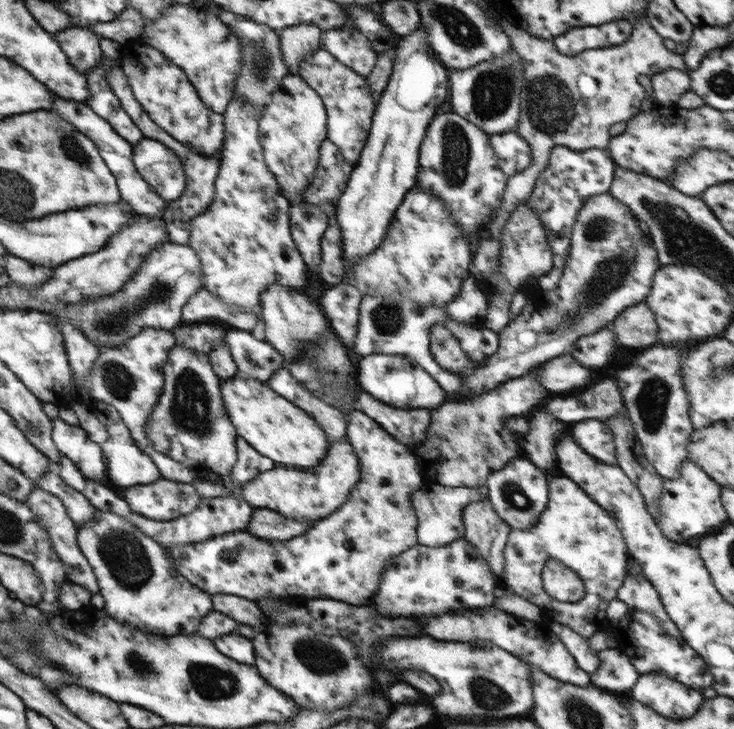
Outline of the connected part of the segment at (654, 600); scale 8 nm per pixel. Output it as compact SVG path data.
M641 574L637 576L627 575L623 586L619 588L618 598L625 602L630 609L647 612L656 617L659 625L670 636L681 638L681 632L676 623L668 616L658 592L654 590L653 584Z

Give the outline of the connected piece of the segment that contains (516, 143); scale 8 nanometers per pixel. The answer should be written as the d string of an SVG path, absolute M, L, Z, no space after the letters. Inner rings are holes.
M516 132L493 134L491 146L508 176L514 176L532 164L530 145Z

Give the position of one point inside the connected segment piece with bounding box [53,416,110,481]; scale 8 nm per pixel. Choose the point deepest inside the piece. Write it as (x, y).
(73, 441)

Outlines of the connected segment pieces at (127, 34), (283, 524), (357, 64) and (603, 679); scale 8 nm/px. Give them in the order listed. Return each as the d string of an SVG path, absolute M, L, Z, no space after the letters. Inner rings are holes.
M126 7L116 20L112 22L97 22L88 28L102 38L124 44L129 40L142 37L144 22L142 13L136 11L134 7Z
M254 508L246 531L262 540L286 542L295 536L304 534L310 528L313 528L313 524L304 524L292 518L284 518L284 515L275 510Z
M357 28L323 31L321 49L326 49L344 66L365 77L374 70L380 55L375 51L375 45L368 42L368 37Z
M608 648L599 651L599 670L591 674L591 683L600 688L618 694L627 694L641 677L636 667L630 662L630 657L620 651L620 648Z

